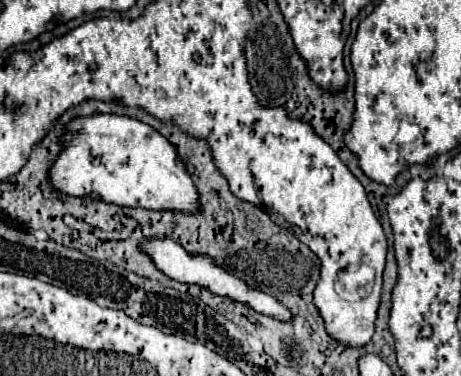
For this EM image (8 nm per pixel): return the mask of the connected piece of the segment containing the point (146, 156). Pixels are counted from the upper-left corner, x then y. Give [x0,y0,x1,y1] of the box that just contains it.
[49,115,197,213]

